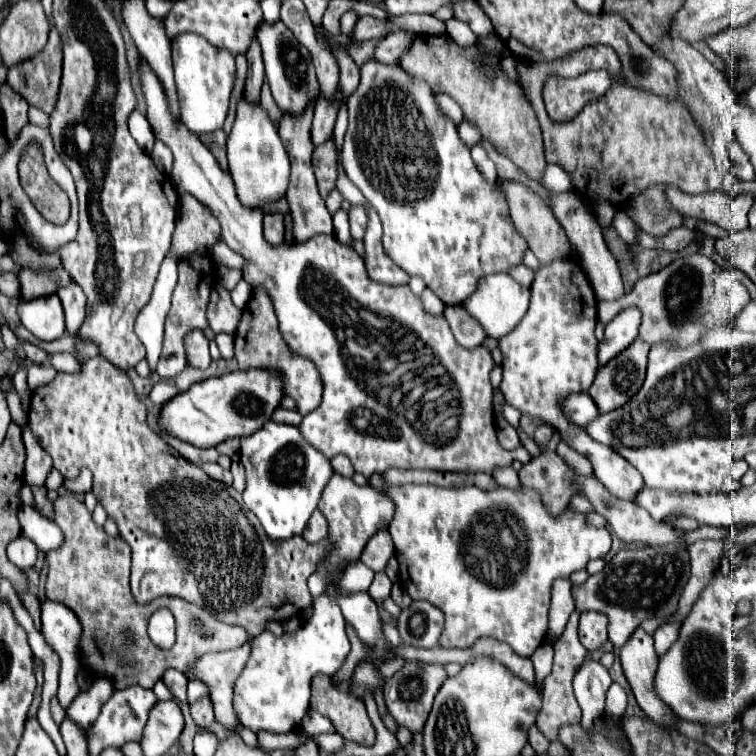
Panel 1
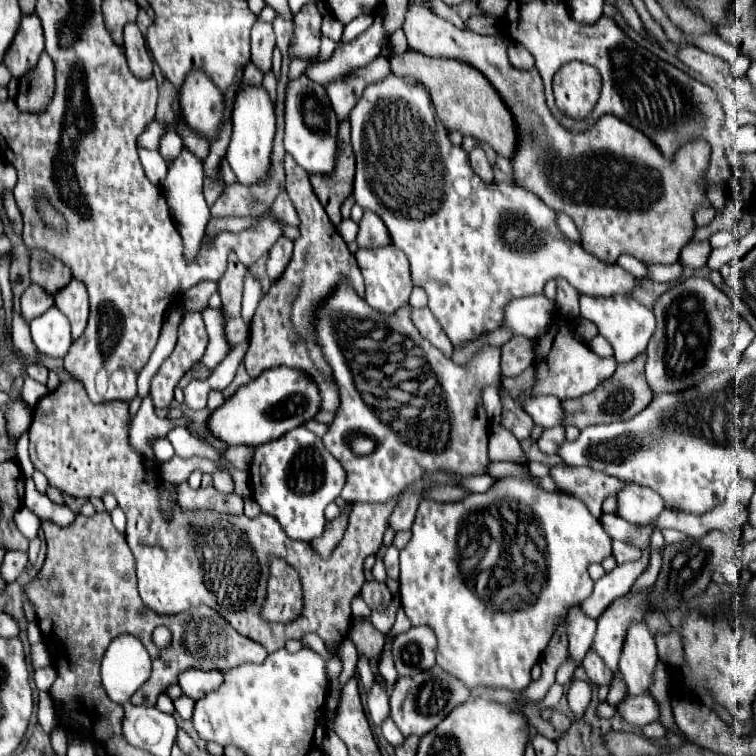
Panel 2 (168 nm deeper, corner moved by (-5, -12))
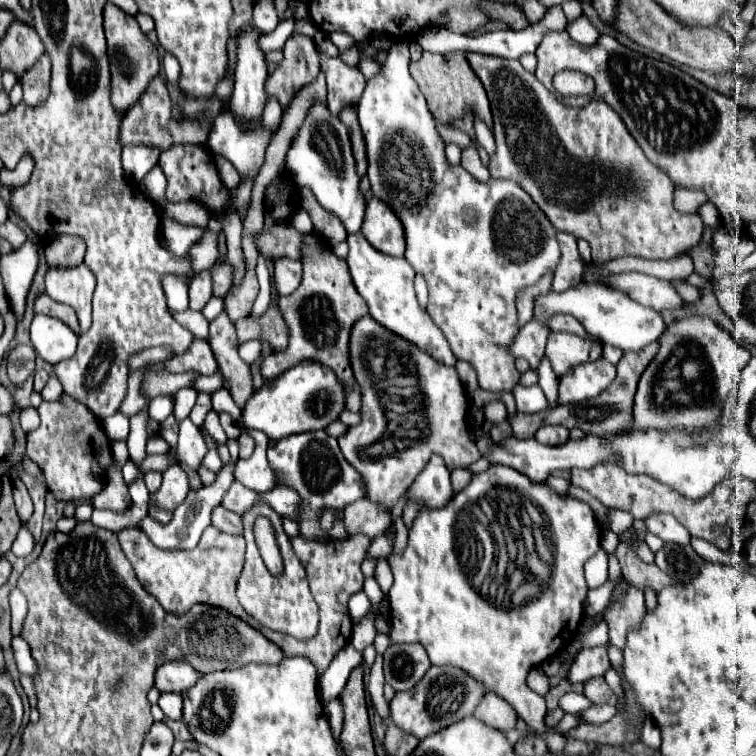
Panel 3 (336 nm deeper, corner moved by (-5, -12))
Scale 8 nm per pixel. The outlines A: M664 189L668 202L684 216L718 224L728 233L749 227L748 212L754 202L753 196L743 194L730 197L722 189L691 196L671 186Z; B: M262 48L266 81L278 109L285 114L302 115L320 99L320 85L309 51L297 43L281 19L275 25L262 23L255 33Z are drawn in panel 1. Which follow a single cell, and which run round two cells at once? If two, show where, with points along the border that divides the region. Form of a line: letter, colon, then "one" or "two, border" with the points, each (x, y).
A: one
B: one

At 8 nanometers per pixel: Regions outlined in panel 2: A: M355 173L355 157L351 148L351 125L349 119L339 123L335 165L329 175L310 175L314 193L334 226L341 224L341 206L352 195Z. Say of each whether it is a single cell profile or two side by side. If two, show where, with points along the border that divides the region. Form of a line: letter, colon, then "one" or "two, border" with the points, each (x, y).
A: one

